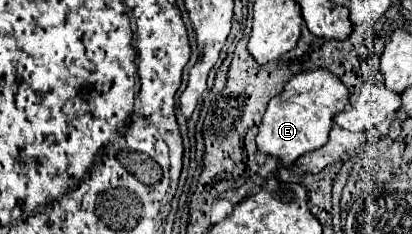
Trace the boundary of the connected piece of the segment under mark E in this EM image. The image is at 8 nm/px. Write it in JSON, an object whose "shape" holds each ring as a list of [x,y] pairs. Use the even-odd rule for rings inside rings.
{"shape":[[[328,69],[302,71],[294,75],[286,83],[284,91],[270,99],[268,103],[266,115],[260,123],[260,131],[256,135],[258,151],[264,155],[278,157],[284,167],[290,167],[304,153],[324,147],[328,133],[334,125],[334,115],[346,109],[348,97],[350,97],[348,87]]]}

